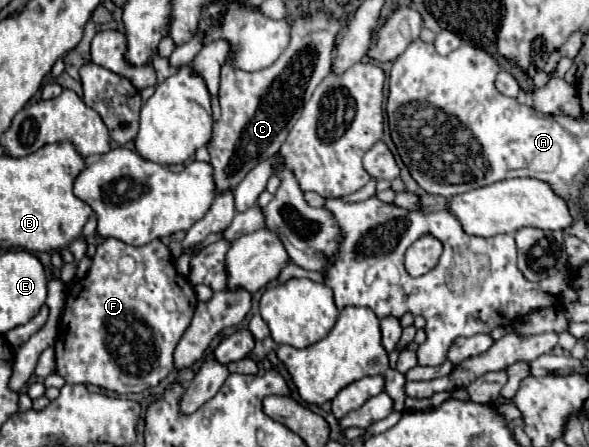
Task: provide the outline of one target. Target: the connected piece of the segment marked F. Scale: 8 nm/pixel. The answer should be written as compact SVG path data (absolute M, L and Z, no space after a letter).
M105 239L97 247L97 251L93 255L93 265L91 265L89 273L77 285L73 285L69 295L67 295L67 307L65 307L65 313L61 317L57 337L55 337L55 373L61 375L67 383L97 385L97 387L103 387L103 389L109 389L109 391L115 391L115 393L123 393L123 395L127 395L127 393L141 393L141 391L145 391L149 387L155 387L173 369L173 351L175 351L179 339L183 337L185 329L191 323L191 317L193 317L193 311L195 311L195 303L197 303L197 295L193 291L193 285L189 283L187 277L177 273L175 265L173 265L173 257L171 257L171 253L169 253L165 243L155 239L155 241L147 243L147 245L133 247L133 245L121 243L119 239Z

